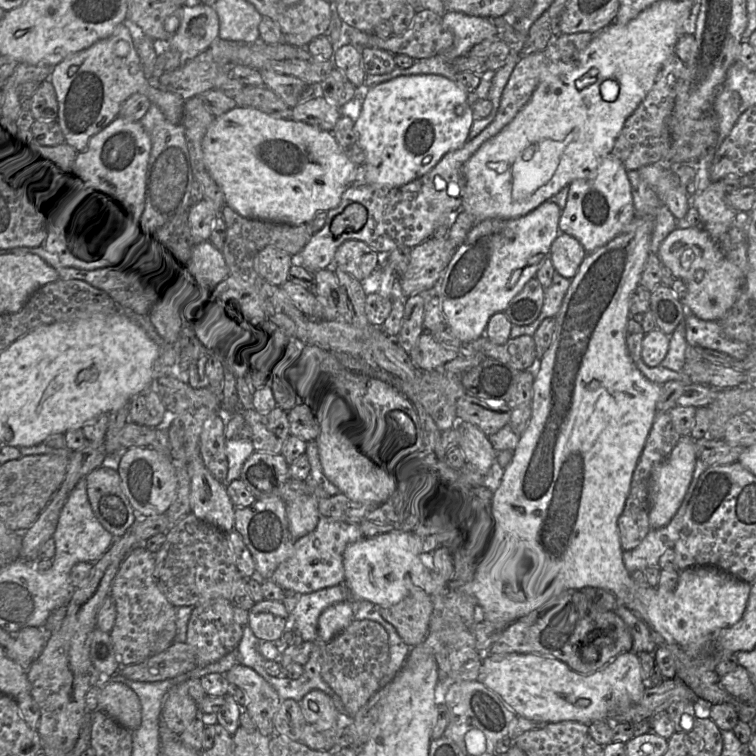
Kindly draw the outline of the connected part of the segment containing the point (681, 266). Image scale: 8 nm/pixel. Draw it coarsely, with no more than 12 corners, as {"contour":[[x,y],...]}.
{"contour":[[702,227],[675,228],[656,255],[686,284],[683,305],[720,320],[743,273]]}

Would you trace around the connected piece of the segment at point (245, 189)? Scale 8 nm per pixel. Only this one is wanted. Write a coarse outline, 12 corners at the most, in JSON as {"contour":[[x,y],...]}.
{"contour":[[236,105],[202,143],[230,208],[293,226],[357,167],[329,131]]}

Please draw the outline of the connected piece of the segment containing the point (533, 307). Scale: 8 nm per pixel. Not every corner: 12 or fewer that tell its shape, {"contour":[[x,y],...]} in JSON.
{"contour":[[533,277],[511,299],[504,314],[513,325],[540,315],[545,288]]}

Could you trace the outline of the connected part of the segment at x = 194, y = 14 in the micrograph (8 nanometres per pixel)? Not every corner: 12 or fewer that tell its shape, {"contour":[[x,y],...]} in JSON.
{"contour":[[213,5],[182,6],[168,41],[185,62],[219,38]]}

